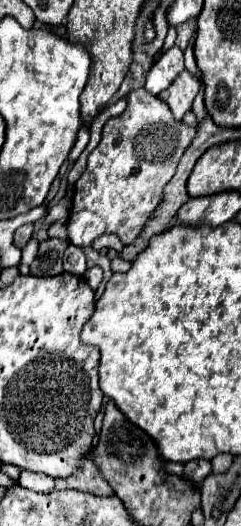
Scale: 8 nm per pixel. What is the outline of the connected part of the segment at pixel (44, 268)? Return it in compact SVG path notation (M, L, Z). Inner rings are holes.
M48 238L40 242L38 246L38 256L30 266L30 272L34 276L58 276L62 274L62 258L64 250L68 248L68 240L58 240L58 238Z

